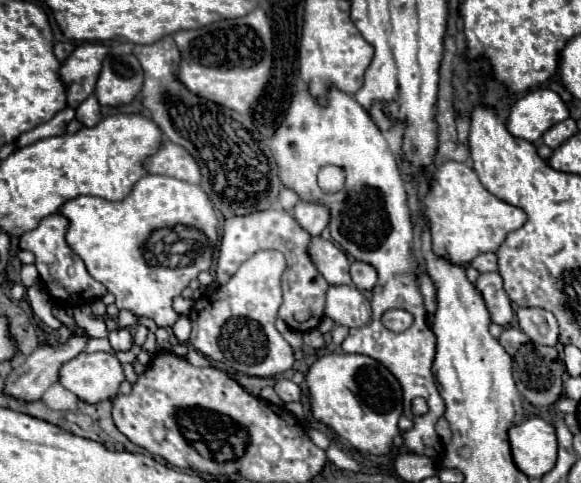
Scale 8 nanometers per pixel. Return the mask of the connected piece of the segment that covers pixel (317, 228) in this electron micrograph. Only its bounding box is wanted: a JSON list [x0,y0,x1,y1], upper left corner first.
[293,200,331,236]

